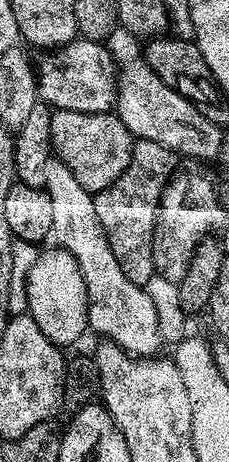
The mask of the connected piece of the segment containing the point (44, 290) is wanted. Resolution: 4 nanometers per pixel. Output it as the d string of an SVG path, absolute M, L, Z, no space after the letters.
M51 248L25 274L27 312L49 340L58 346L68 347L87 332L87 290L75 258L62 248Z

